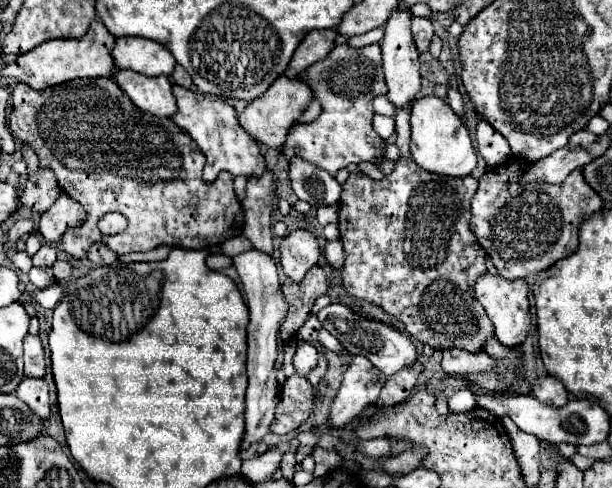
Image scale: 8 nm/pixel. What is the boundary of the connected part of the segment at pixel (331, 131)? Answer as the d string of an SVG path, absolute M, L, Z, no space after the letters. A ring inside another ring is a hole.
M339 45L335 47L323 61L313 63L309 69L305 69L301 73L301 79L305 79L309 83L309 87L313 87L315 95L321 101L321 115L307 125L295 125L287 137L285 143L285 157L291 159L295 155L301 155L305 161L325 169L329 175L337 175L339 169L345 169L351 163L361 163L361 161L369 161L373 165L379 165L381 159L385 157L385 141L375 133L371 121L373 121L373 107L371 101L377 95L385 95L387 93L387 85L383 79L383 69L381 69L381 47L375 45L367 45L363 49L349 49L349 45Z

